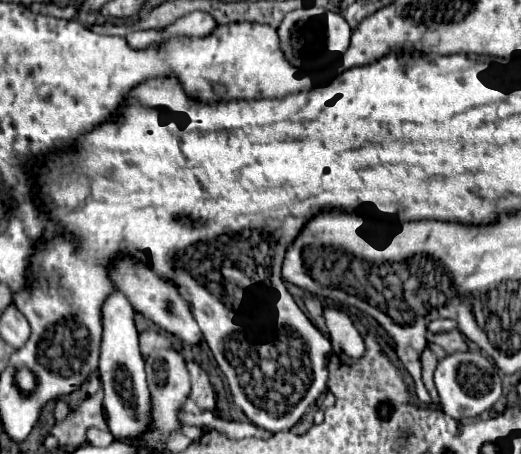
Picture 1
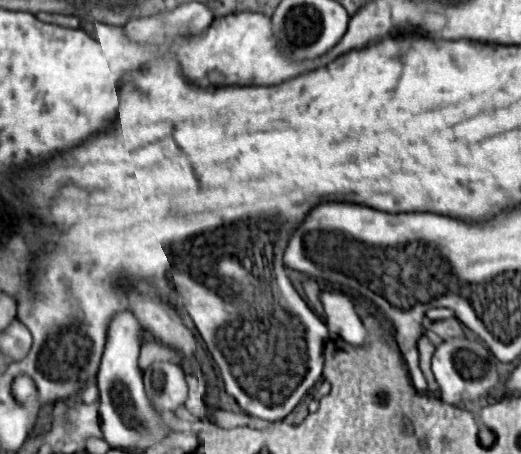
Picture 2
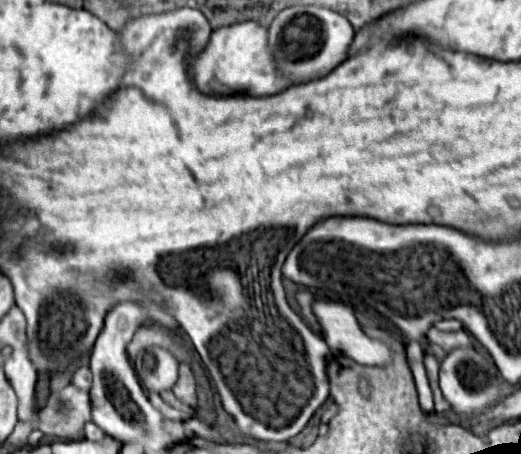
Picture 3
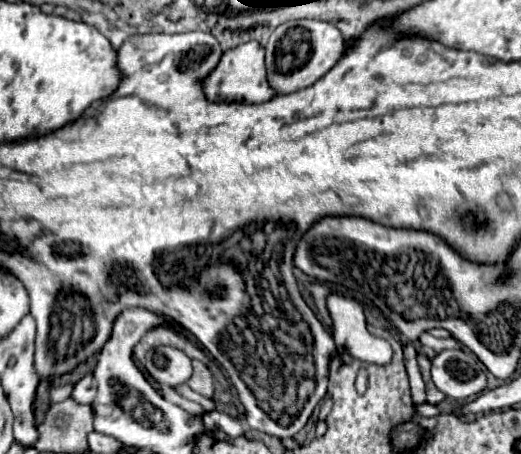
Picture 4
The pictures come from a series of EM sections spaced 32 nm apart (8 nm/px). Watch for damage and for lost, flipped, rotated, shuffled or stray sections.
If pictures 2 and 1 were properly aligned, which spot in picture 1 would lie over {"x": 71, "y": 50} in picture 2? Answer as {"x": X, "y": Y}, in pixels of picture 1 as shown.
{"x": 65, "y": 41}

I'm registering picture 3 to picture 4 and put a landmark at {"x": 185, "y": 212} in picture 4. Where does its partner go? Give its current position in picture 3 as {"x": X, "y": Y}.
{"x": 192, "y": 221}

